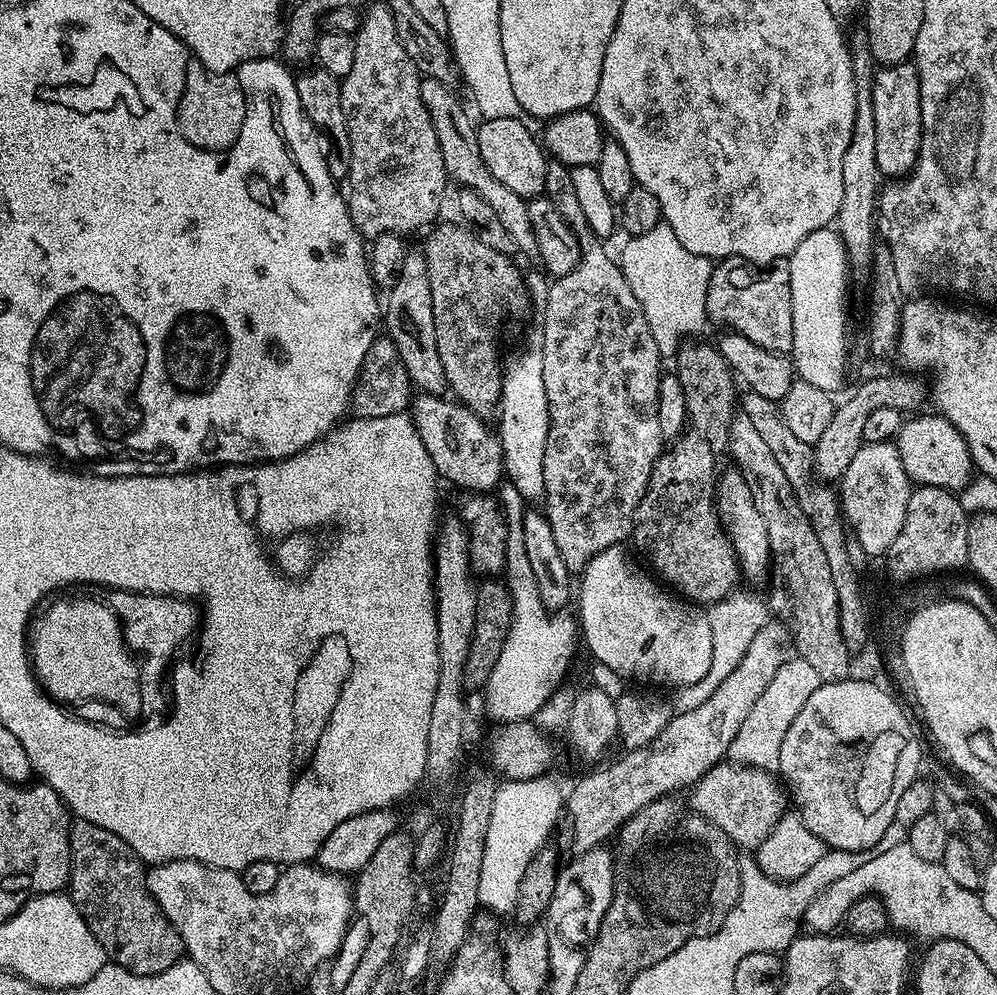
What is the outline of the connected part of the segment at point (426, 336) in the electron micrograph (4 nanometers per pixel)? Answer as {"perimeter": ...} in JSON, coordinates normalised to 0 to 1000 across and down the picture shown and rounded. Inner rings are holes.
{"perimeter":[[[410,248],[403,262],[399,283],[388,290],[383,306],[383,330],[399,348],[403,368],[407,368],[410,382],[422,395],[441,396],[449,390],[443,360],[439,360],[439,340],[435,336],[435,304],[431,299],[431,277],[427,259],[420,248]]]}

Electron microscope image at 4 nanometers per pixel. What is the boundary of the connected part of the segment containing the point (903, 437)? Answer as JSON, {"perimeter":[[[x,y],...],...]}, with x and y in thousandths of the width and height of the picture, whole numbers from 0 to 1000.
{"perimeter":[[[927,416],[908,421],[897,443],[909,476],[923,488],[952,492],[968,490],[977,477],[977,467],[965,436],[947,418],[923,417]]]}

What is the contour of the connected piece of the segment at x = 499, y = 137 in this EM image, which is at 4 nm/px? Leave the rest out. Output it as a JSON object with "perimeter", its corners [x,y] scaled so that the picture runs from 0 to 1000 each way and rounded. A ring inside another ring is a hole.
{"perimeter":[[[523,119],[485,121],[477,130],[479,152],[483,155],[483,163],[487,163],[487,171],[491,171],[504,187],[516,191],[521,197],[537,199],[545,194],[552,161],[539,134],[537,137],[526,124]]]}

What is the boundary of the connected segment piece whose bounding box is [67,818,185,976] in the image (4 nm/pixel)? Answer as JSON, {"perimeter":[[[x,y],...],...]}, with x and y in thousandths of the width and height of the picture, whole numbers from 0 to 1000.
{"perimeter":[[[76,822],[69,827],[68,833],[72,877],[67,895],[72,896],[71,908],[104,952],[105,962],[139,981],[171,975],[171,971],[186,960],[185,948],[148,896],[145,865],[136,860],[118,838],[94,830],[94,826]]]}

